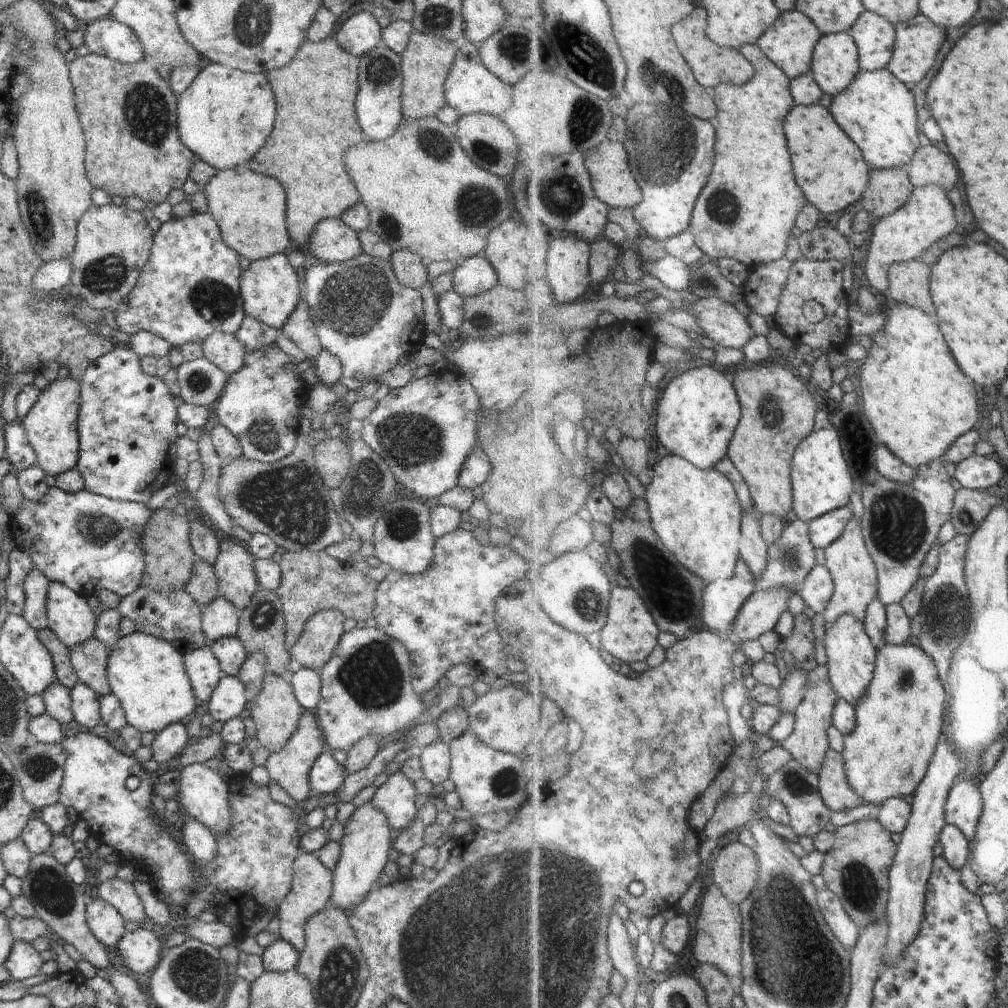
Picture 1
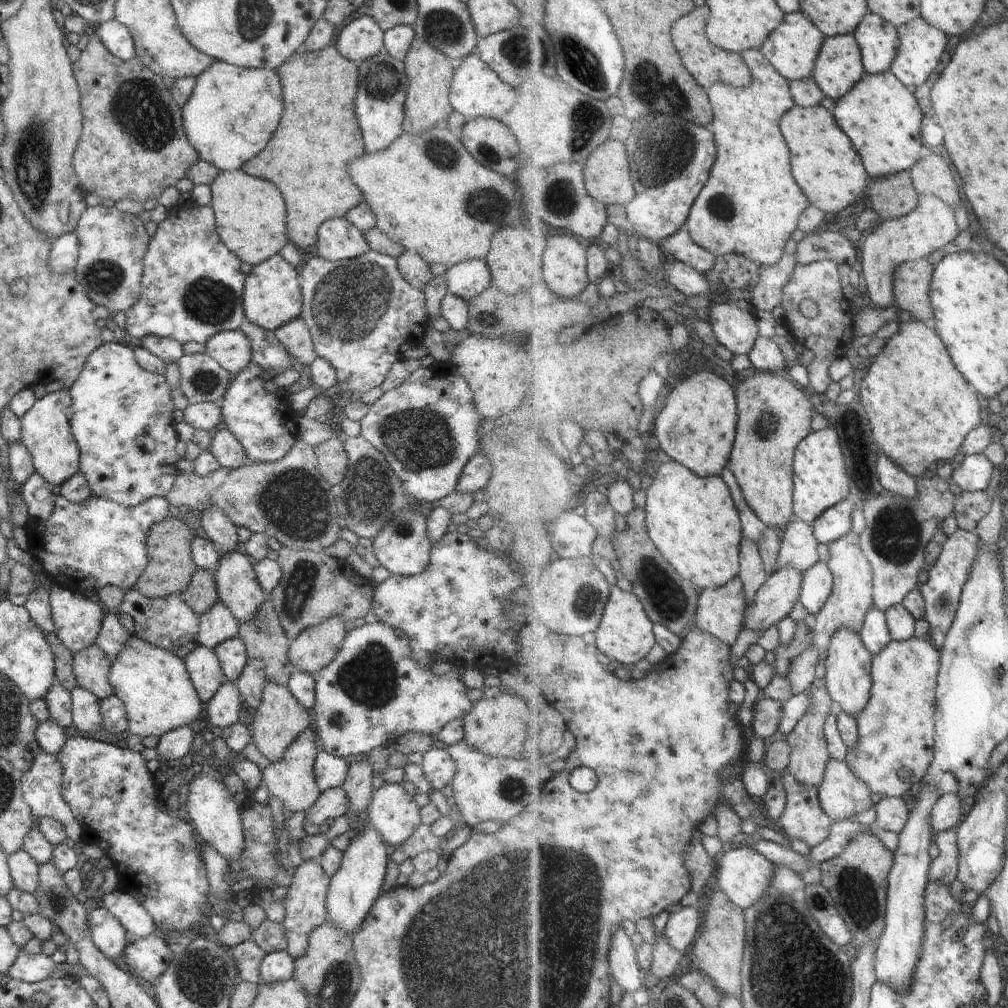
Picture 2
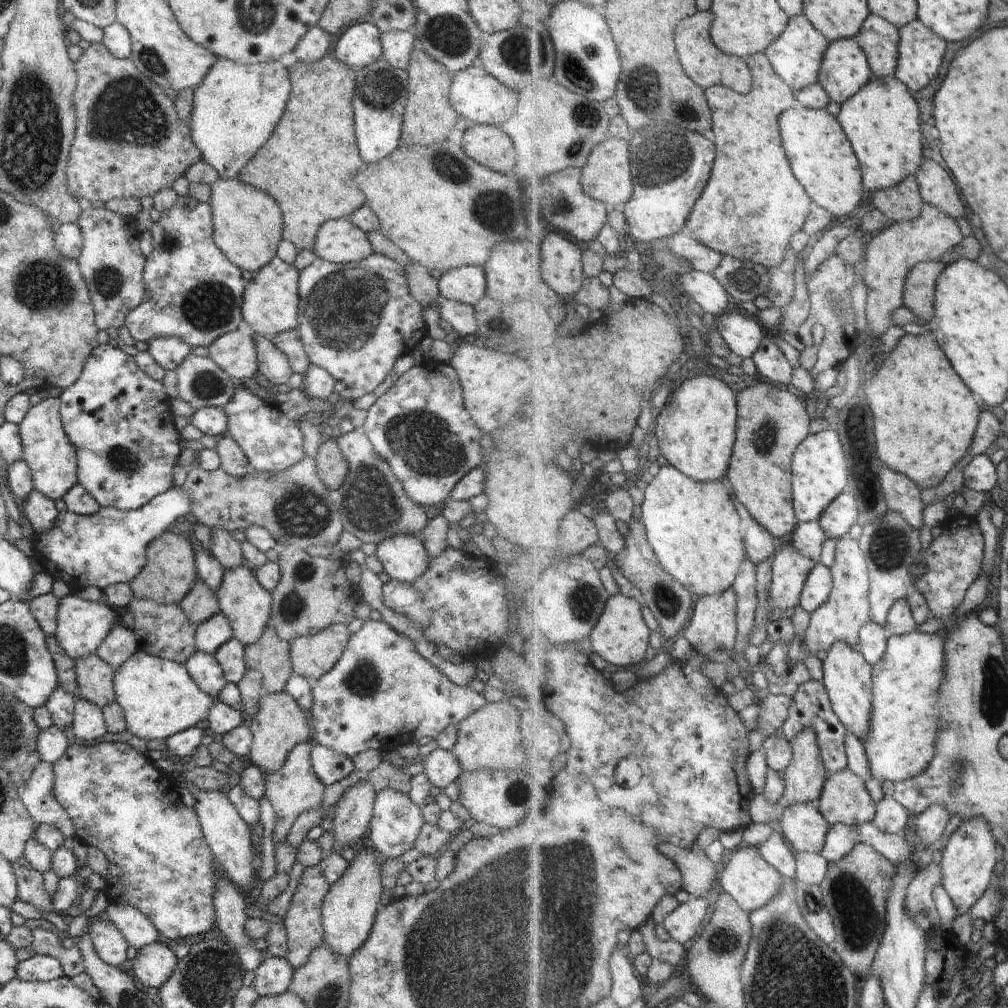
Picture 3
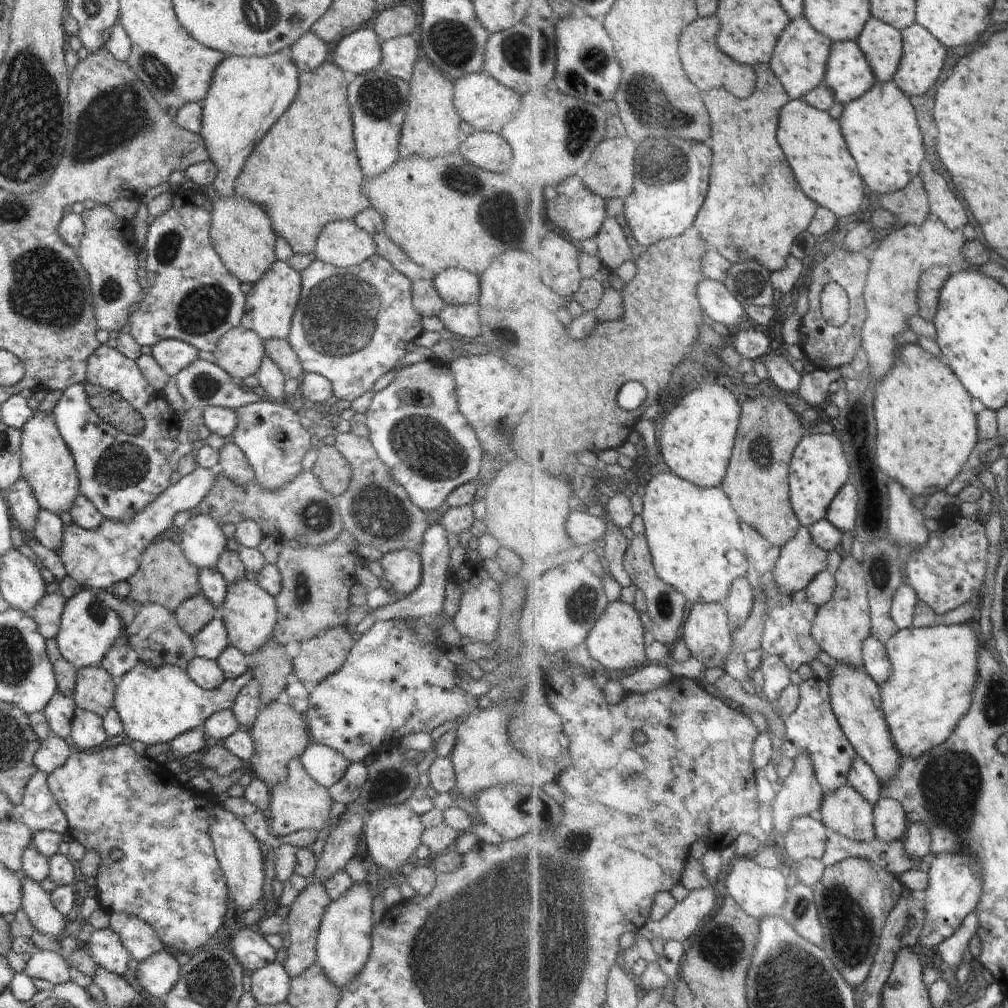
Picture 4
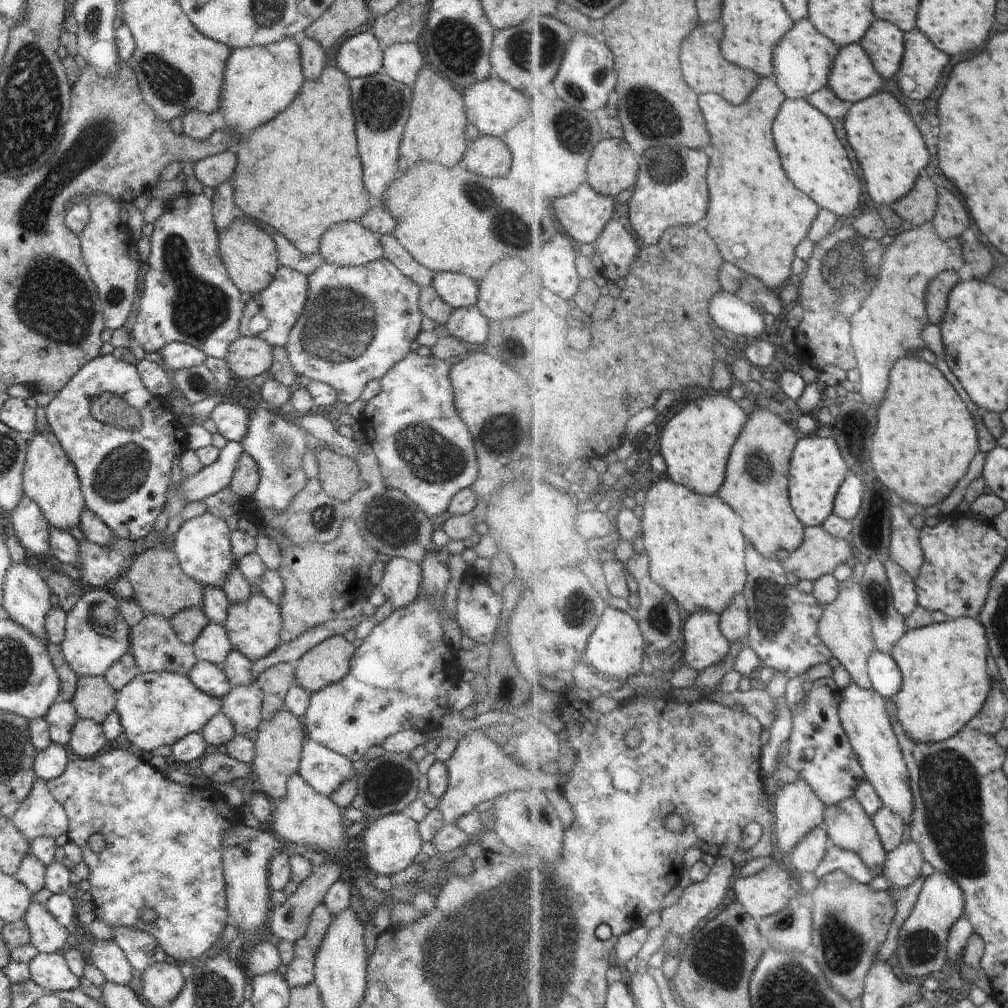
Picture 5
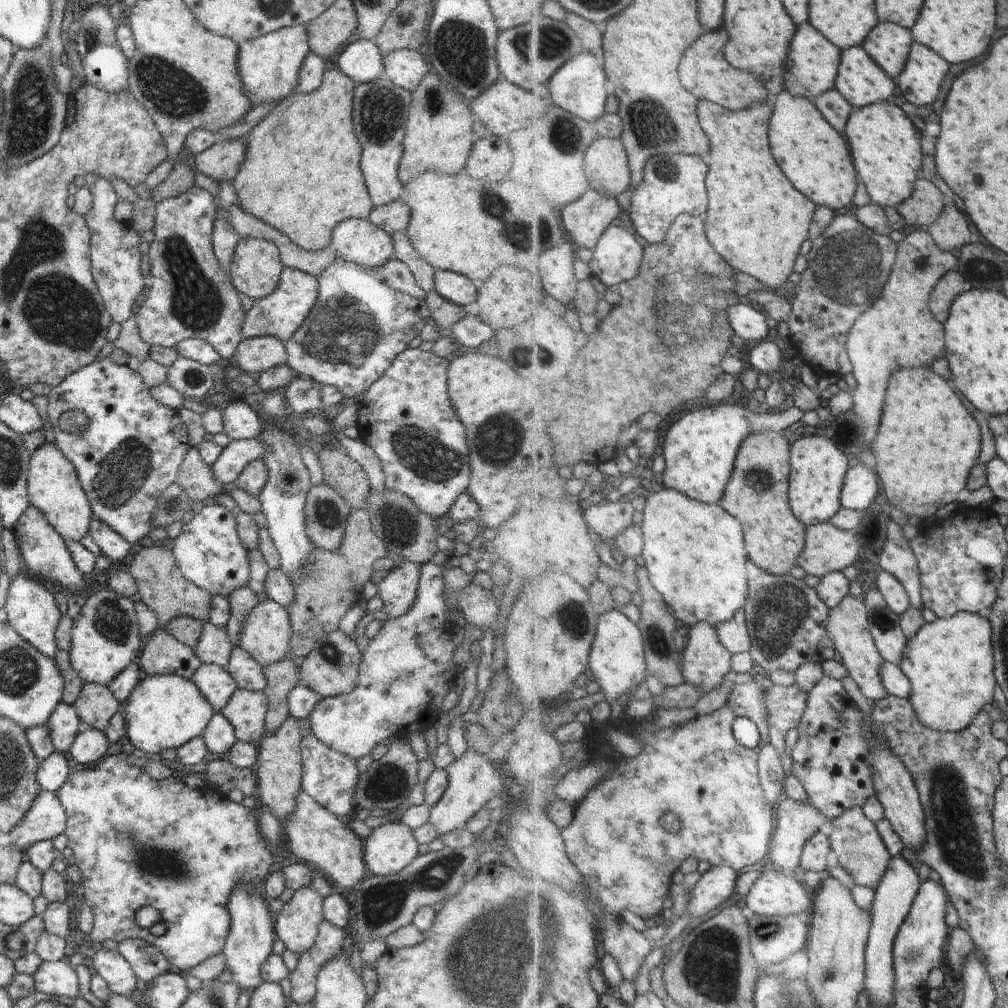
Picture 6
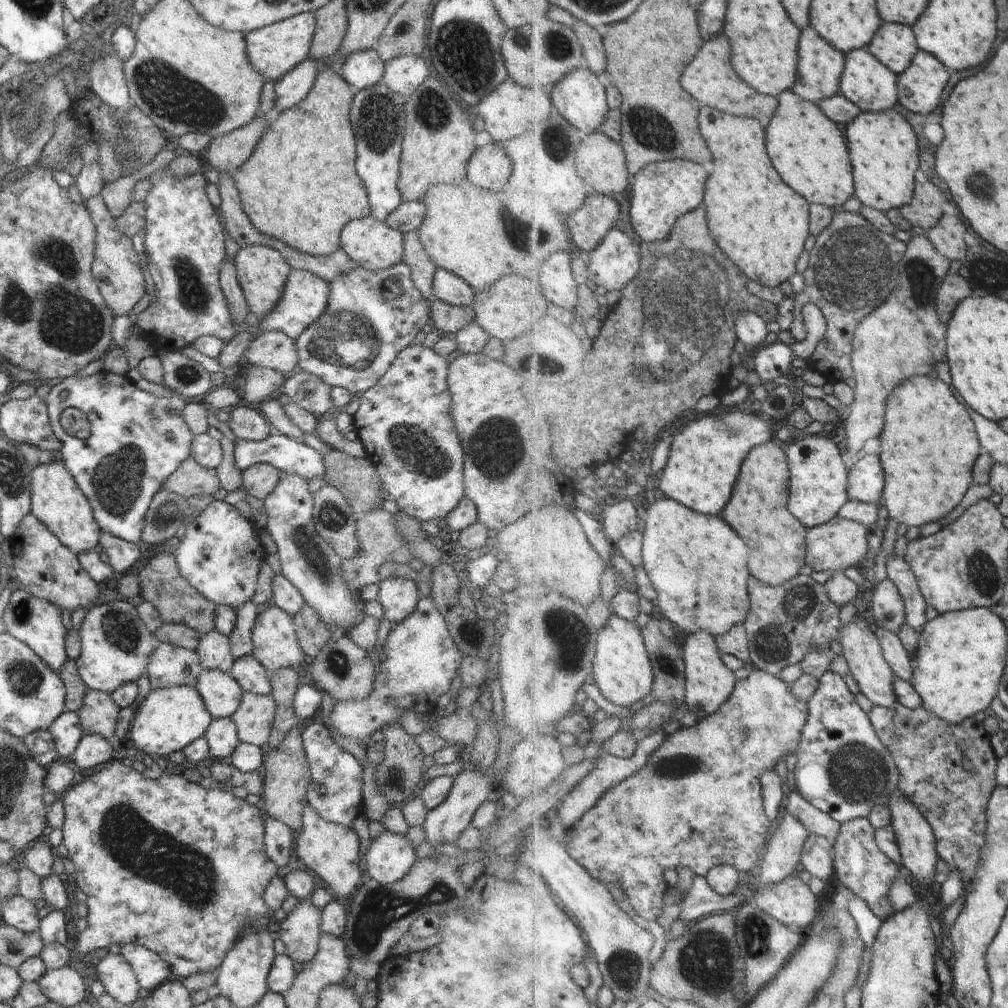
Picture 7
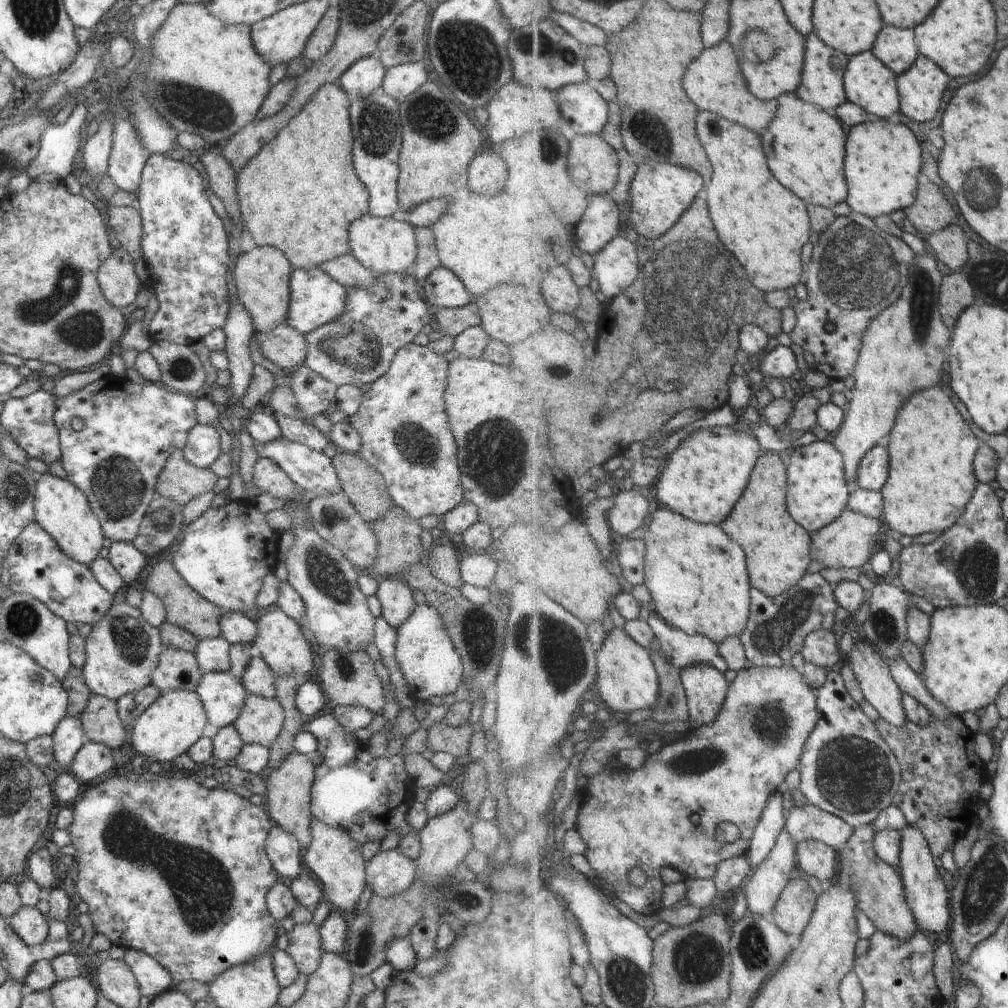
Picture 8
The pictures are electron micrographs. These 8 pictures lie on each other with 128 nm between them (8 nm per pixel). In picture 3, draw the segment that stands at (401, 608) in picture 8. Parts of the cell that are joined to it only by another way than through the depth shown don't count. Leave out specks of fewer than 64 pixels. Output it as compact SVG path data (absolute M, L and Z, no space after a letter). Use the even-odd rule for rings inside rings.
M396 534L376 544L376 558L390 578L398 582L415 582L429 567L429 557L420 537Z

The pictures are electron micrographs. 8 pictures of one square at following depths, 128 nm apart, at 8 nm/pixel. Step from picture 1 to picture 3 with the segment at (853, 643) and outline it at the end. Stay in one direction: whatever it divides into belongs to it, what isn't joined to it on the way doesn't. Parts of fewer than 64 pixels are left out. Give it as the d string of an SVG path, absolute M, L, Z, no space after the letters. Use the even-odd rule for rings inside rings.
M836 643L823 664L824 681L831 694L836 714L844 722L850 734L860 740L869 740L872 733L872 720L875 716L875 675L874 667L868 662L861 649L850 644Z

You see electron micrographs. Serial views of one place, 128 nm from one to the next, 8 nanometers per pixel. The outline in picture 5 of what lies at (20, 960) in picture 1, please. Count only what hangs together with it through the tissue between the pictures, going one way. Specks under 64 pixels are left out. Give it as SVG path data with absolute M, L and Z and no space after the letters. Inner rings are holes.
M39 953L29 963L31 979L46 993L77 990L80 986L79 979L70 972L63 956L57 953Z

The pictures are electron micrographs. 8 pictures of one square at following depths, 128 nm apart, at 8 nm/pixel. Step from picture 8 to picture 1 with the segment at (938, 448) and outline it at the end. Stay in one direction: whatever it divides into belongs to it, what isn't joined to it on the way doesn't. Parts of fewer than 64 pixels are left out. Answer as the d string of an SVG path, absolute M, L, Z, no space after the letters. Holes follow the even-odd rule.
M899 303L886 313L887 324L873 335L872 347L866 349L854 340L847 346L848 356L853 364L863 364L857 376L862 380L859 385L864 390L864 408L868 408L866 414L876 426L878 436L906 464L918 470L924 464L942 459L958 438L978 426L982 396L978 396L978 384L974 384L974 379L968 378L960 363L956 362L938 318L922 308Z

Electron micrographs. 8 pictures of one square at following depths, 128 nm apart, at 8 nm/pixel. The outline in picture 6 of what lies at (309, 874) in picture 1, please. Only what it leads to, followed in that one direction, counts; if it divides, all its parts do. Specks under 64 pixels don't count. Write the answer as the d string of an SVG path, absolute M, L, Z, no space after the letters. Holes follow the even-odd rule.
M323 919L318 928L316 942L304 954L300 954L295 970L290 971L288 978L291 984L291 998L296 1004L308 1004L316 994L316 976L320 968L342 954L347 944L344 930L332 926Z

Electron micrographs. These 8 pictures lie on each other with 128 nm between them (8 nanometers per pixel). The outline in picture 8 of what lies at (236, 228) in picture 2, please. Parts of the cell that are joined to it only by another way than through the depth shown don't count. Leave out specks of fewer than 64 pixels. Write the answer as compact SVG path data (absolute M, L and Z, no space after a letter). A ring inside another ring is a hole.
M256 246L238 256L231 275L231 288L234 297L244 304L257 332L263 334L285 324L291 300L290 277L293 269L286 255L272 246Z

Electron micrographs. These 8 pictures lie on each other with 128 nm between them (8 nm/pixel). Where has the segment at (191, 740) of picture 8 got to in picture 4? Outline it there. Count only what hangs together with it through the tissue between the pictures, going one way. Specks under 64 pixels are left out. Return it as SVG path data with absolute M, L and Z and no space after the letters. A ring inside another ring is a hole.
M442 524L429 525L426 532L423 534L422 544L418 546L418 556L421 558L422 565L422 578L418 588L414 592L408 593L405 599L398 600L398 602L392 602L392 604L386 604L382 608L375 608L368 610L367 616L374 618L377 621L386 621L392 619L404 619L407 617L423 617L429 618L434 621L435 629L441 636L444 637L445 646L458 646L462 647L460 642L460 636L452 624L452 619L446 620L442 618L442 606L444 606L444 589L446 586L446 572L450 571L449 553L451 548L449 546L448 539L449 532L442 526ZM437 620L442 620L442 624L437 626ZM138 662L132 670L124 672L124 676L116 678L115 681L115 703L114 708L122 721L124 731L132 740L140 741L144 746L152 744L164 744L174 740L180 734L200 728L212 714L220 711L231 710L236 702L238 693L252 680L252 670L248 669L240 678L225 679L216 690L204 690L196 684L189 674L180 666L164 664L164 666L148 666Z

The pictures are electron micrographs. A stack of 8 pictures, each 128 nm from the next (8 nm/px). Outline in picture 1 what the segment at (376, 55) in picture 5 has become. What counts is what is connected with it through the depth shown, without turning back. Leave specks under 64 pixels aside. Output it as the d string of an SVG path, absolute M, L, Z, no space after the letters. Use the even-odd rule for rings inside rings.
M360 11L350 16L333 37L340 48L360 58L373 48L382 45L381 29L370 11Z

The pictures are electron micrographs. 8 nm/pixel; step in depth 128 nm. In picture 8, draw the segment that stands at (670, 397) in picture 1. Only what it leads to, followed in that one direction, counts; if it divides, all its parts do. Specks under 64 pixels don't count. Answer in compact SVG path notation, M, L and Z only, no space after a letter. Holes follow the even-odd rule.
M730 425L704 428L688 436L661 467L658 499L674 512L704 524L722 524L751 484L756 464L764 452L761 440L750 431Z

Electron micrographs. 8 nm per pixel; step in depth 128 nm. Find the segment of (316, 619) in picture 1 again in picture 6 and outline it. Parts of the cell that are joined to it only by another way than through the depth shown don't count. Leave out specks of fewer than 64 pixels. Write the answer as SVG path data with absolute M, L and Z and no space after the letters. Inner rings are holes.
M339 628L314 644L299 668L299 682L321 697L348 694L357 688L358 668L362 662L362 641L353 641Z

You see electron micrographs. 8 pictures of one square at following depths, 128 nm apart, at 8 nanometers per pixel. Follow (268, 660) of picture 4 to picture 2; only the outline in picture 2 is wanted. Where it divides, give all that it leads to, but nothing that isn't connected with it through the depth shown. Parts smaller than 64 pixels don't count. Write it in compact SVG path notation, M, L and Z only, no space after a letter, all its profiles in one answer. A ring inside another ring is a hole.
M270 593L265 594L262 606L254 612L254 616L248 622L239 623L239 639L244 643L246 654L249 658L262 660L264 662L264 674L267 682L282 684L287 686L290 676L300 673L302 668L298 668L289 659L289 638L285 635L284 629L280 626L278 614L272 606Z

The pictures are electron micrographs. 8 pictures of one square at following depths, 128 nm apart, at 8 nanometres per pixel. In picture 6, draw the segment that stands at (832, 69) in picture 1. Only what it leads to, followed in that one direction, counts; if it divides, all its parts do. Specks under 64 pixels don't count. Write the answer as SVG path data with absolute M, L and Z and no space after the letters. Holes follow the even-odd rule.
M864 45L843 51L837 89L855 106L890 100L896 94L898 81L890 76L864 48Z

